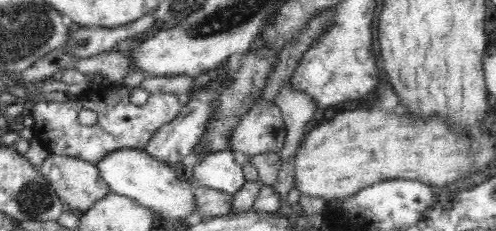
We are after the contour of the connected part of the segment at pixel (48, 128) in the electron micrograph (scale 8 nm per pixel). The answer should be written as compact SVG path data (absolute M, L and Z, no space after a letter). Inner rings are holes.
M114 83L111 86L88 86L74 102L34 102L30 108L34 119L33 136L37 137L50 154L78 157L96 164L105 154L121 148L144 150L154 132L172 122L191 99L188 93L160 92L150 95L144 106L136 106L130 102L131 93L123 84ZM83 108L96 112L98 121L95 125L85 126L78 121L78 112Z

